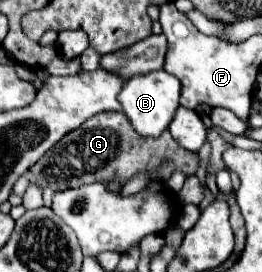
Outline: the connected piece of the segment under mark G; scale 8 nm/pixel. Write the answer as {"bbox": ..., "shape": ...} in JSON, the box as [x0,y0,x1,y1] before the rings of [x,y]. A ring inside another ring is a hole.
{"bbox":[30,113,198,193],"shape":[[[98,113],[78,129],[66,133],[38,163],[30,167],[30,173],[40,189],[52,189],[54,193],[88,183],[104,183],[110,191],[118,191],[138,173],[146,173],[156,181],[168,181],[176,171],[194,175],[198,163],[198,155],[180,147],[170,131],[164,131],[158,139],[140,137],[124,113]]]}

